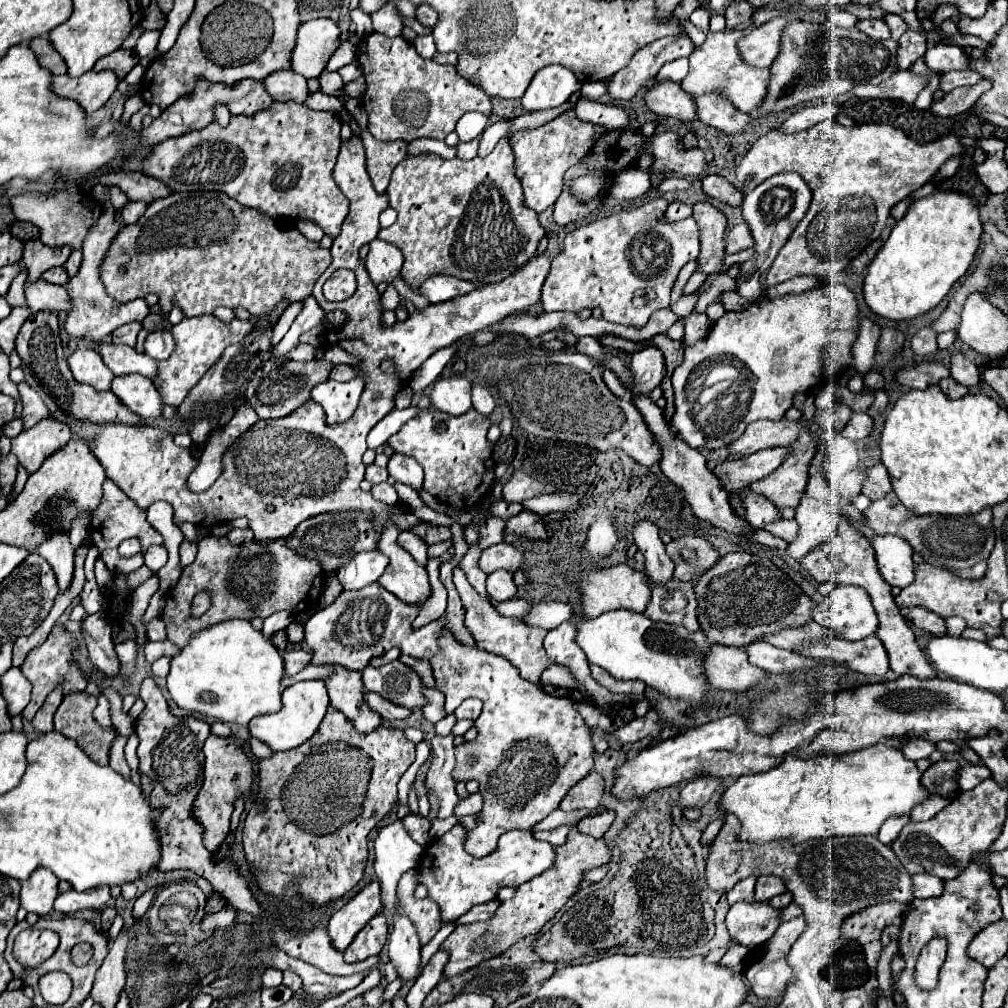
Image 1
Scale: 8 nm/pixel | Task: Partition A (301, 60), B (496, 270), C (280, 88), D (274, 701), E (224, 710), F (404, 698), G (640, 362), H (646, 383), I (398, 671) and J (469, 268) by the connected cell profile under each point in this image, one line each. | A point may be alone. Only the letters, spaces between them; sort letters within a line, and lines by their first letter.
A
B J
C
D E
F I
G H

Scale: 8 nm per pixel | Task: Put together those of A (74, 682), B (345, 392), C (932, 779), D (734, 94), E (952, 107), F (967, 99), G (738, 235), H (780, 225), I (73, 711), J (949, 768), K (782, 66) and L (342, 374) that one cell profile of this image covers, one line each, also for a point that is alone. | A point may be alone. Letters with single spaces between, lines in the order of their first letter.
A
B
C J
D
E F
G
H
I
K
L

